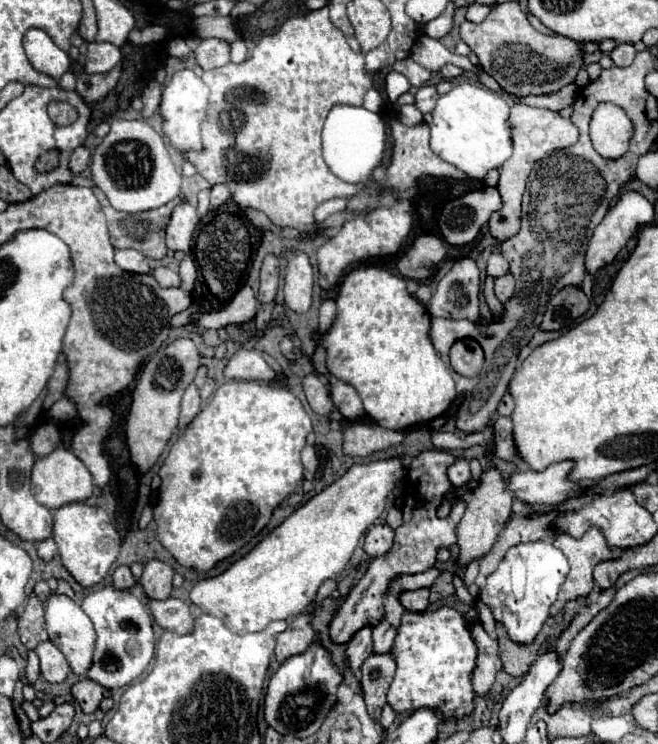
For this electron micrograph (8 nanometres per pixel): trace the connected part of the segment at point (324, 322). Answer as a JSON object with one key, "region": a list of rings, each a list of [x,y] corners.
{"region":[[[325,300],[319,308],[319,334],[327,334],[333,320],[337,316],[337,308],[335,308],[335,302],[333,300]]]}

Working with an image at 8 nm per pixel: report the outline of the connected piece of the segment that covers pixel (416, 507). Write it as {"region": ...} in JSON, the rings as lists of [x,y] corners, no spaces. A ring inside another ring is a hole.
{"region":[[[425,450],[419,456],[413,458],[409,466],[409,480],[403,492],[403,524],[395,530],[395,542],[393,548],[379,558],[373,558],[365,576],[357,582],[357,586],[349,592],[347,600],[339,608],[337,616],[331,620],[329,626],[329,638],[335,644],[347,644],[353,638],[353,632],[361,628],[361,624],[373,624],[373,628],[383,620],[385,616],[385,596],[391,586],[391,582],[397,576],[403,574],[421,574],[429,566],[437,562],[437,550],[439,548],[451,548],[457,544],[457,524],[465,512],[465,502],[457,500],[453,504],[453,512],[449,516],[439,518],[437,516],[437,504],[445,500],[445,492],[453,488],[453,484],[447,478],[447,468],[455,464],[457,458],[451,452],[445,450]]]}

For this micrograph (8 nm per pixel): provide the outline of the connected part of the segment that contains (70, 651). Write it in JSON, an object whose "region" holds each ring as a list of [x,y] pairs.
{"region":[[[51,594],[45,604],[45,620],[47,620],[49,640],[63,652],[71,670],[77,676],[83,676],[89,670],[89,664],[93,664],[93,644],[97,642],[95,628],[93,628],[91,620],[87,618],[87,614],[71,598],[67,598],[63,594],[61,596]]]}

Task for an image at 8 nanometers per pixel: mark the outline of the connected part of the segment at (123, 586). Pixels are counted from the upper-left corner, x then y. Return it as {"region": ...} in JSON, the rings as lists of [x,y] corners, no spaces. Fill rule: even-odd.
{"region":[[[119,566],[115,572],[113,572],[113,586],[119,588],[119,590],[129,590],[137,584],[137,580],[133,578],[131,570],[127,566]]]}

